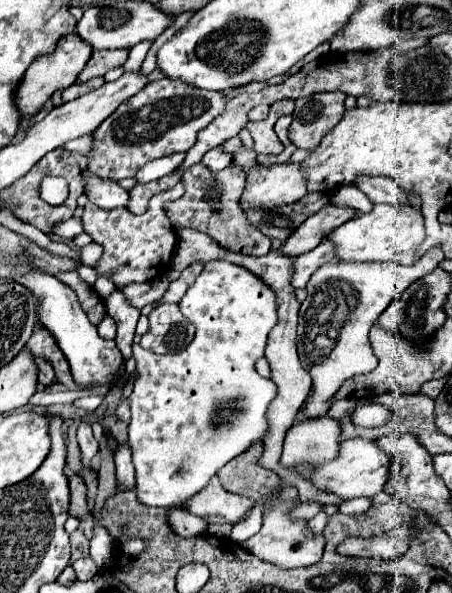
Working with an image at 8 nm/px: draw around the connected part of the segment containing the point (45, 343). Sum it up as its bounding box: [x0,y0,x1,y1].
[27,326,79,390]

